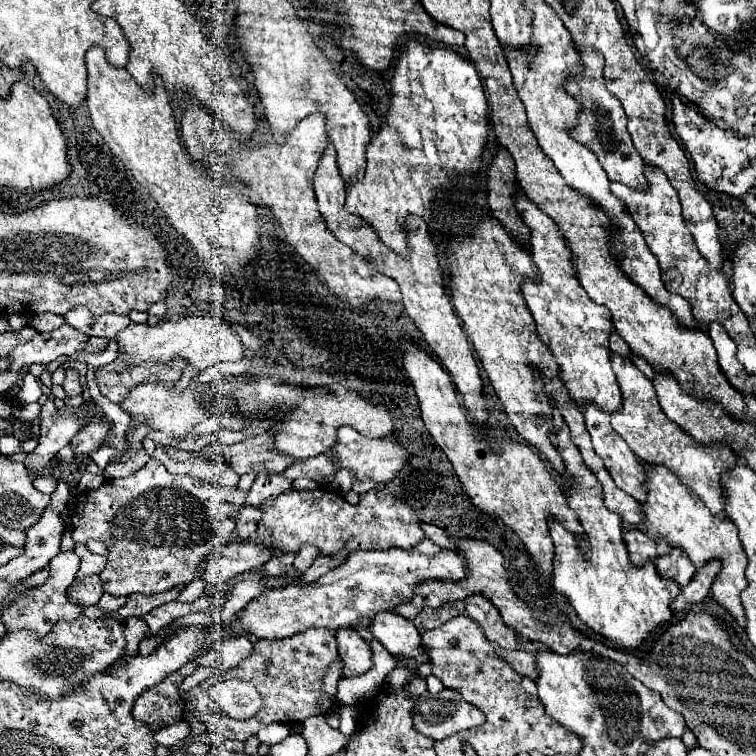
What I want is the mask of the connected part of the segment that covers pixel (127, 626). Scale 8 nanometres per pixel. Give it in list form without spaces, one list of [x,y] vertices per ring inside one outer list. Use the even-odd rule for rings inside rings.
[[[126,617],[124,619],[124,637],[128,641],[128,649],[126,649],[124,657],[122,657],[122,661],[126,661],[128,657],[138,653],[138,645],[144,639],[146,633],[148,633],[148,627],[140,617]]]

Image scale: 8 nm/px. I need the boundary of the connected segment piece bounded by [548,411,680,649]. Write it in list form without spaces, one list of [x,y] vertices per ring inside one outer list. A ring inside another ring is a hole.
[[[554,411],[554,427],[556,433],[552,435],[552,443],[562,453],[564,465],[574,479],[574,485],[568,485],[566,499],[586,531],[586,541],[590,543],[592,557],[588,561],[582,559],[578,549],[580,539],[568,533],[557,521],[550,520],[550,536],[556,547],[552,585],[570,601],[578,617],[594,633],[602,635],[616,647],[638,649],[654,633],[656,627],[670,623],[670,603],[678,597],[680,587],[672,579],[662,579],[652,561],[648,561],[646,567],[634,567],[630,563],[626,545],[622,541],[622,519],[620,515],[606,509],[600,495],[600,483],[582,463],[580,451],[572,445],[570,431],[558,411]]]

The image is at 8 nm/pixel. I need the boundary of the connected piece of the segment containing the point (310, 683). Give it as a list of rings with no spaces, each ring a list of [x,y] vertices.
[[[302,631],[298,635],[286,639],[260,639],[254,647],[254,653],[244,659],[238,667],[226,673],[228,679],[242,679],[256,687],[262,697],[260,709],[260,727],[270,723],[302,723],[312,715],[326,715],[328,711],[336,709],[334,701],[324,701],[320,707],[322,695],[322,677],[328,665],[338,657],[336,633],[338,631]]]

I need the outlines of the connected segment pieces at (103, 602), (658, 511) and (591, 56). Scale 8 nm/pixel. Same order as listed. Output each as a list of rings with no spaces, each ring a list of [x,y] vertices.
[[[102,595],[102,599],[98,601],[98,607],[104,611],[106,617],[114,617],[116,611],[126,603],[126,597],[114,597],[114,595]]]
[[[646,465],[646,473],[648,473],[648,499],[646,503],[642,503],[642,511],[644,511],[644,525],[640,525],[638,529],[646,535],[650,535],[652,539],[666,539],[666,543],[672,549],[680,549],[686,553],[686,557],[696,565],[702,567],[712,559],[718,559],[722,563],[722,571],[716,575],[710,595],[712,599],[724,607],[734,621],[740,627],[746,627],[746,617],[744,617],[744,607],[740,603],[740,593],[742,589],[746,589],[746,565],[748,559],[744,555],[742,543],[738,539],[738,529],[730,519],[718,519],[712,517],[712,513],[708,511],[708,507],[684,485],[680,483],[680,479],[668,471],[666,467],[650,467]]]
[[[574,45],[574,49],[578,51],[578,55],[582,55],[584,67],[582,67],[582,75],[578,75],[578,79],[570,79],[570,83],[564,87],[564,91],[570,97],[574,97],[580,105],[576,125],[570,129],[570,133],[574,135],[574,139],[578,143],[582,143],[590,151],[594,151],[594,155],[598,157],[606,175],[612,181],[624,183],[626,187],[634,187],[634,189],[644,187],[646,185],[644,163],[642,163],[642,157],[638,155],[638,151],[634,149],[632,139],[626,131],[626,115],[622,111],[622,105],[618,103],[618,99],[614,99],[614,95],[610,95],[610,91],[606,91],[606,85],[604,85],[602,53],[594,51],[592,47],[576,47]]]

